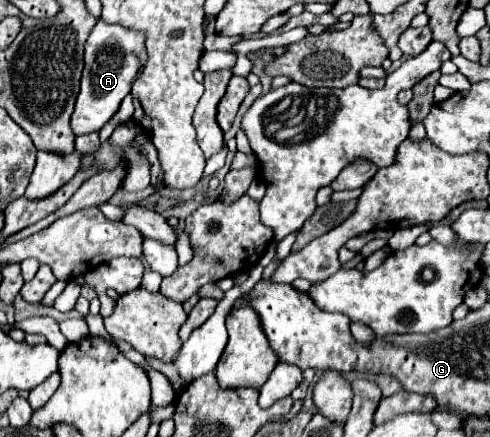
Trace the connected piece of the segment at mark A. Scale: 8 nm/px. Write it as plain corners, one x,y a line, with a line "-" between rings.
99,17
85,43
85,69
81,77
81,91
71,117
75,135
101,131
101,127
117,113
123,97
131,91
143,63
147,63
147,51
143,47
143,35
125,27
103,23

